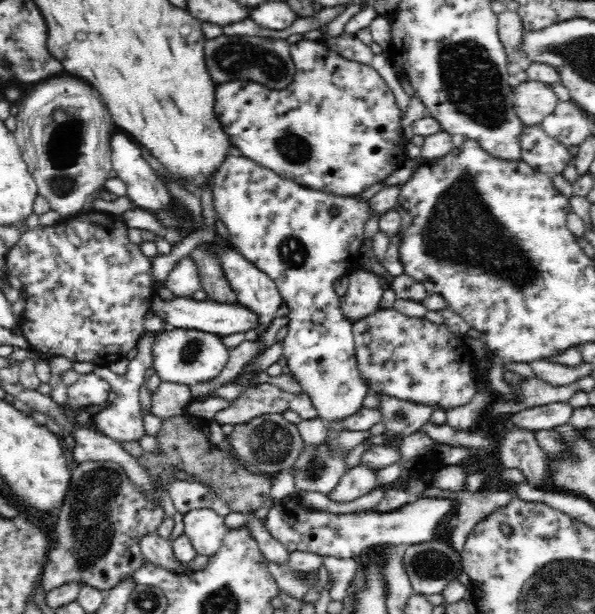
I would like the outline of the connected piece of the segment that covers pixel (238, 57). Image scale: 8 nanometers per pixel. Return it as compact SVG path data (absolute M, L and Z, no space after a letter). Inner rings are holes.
M227 36L206 39L205 63L216 86L232 81L253 81L274 90L287 89L294 82L296 67L285 39L259 36Z

